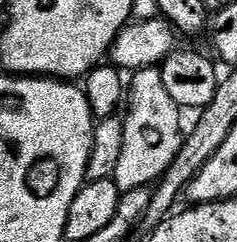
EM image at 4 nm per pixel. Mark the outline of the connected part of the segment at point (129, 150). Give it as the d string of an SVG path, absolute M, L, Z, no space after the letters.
M160 70L138 71L132 79L127 91L127 110L123 115L125 120L123 153L119 157L119 169L115 169L112 177L117 188L123 193L156 184L175 161L183 142L183 130L181 131L183 111L167 94Z

